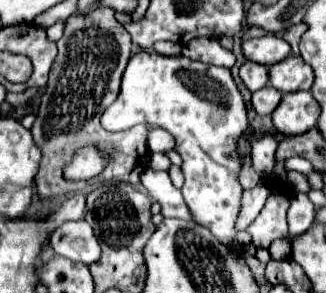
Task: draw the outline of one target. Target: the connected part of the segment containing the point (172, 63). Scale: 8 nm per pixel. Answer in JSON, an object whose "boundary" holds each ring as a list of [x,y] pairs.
{"boundary":[[[140,50],[132,54],[122,76],[120,94],[116,102],[102,114],[102,126],[106,130],[120,132],[142,122],[158,124],[176,138],[176,152],[184,160],[182,172],[186,178],[182,186],[182,194],[194,220],[200,226],[206,226],[220,242],[234,244],[240,250],[242,244],[234,238],[236,236],[234,222],[240,212],[240,196],[242,196],[242,186],[238,184],[238,170],[242,166],[242,158],[238,156],[236,136],[246,130],[248,118],[246,118],[246,106],[230,76],[230,70],[220,66],[208,66],[204,62],[194,62],[184,56],[162,56],[154,50]]]}

